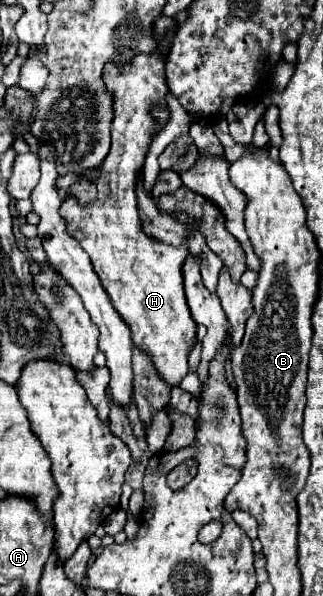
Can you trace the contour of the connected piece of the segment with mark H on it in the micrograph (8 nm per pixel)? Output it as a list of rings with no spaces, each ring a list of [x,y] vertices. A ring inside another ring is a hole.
[[[151,53],[151,55],[135,55],[127,67],[117,69],[115,65],[105,67],[105,85],[107,91],[113,95],[113,121],[111,121],[111,151],[105,157],[101,165],[101,177],[95,181],[97,187],[103,185],[103,179],[107,185],[97,195],[97,201],[91,205],[81,205],[75,201],[75,197],[67,197],[61,205],[61,215],[65,217],[69,225],[69,233],[79,237],[81,249],[89,255],[93,271],[97,273],[103,289],[107,291],[113,307],[117,313],[123,317],[123,321],[131,329],[131,339],[133,345],[139,347],[143,353],[147,353],[155,365],[157,375],[169,385],[175,387],[181,383],[181,379],[189,373],[189,353],[197,345],[197,323],[193,321],[185,293],[181,289],[181,261],[189,257],[185,253],[185,245],[171,247],[167,243],[149,239],[141,227],[139,221],[139,209],[137,209],[137,195],[135,195],[135,183],[137,183],[137,173],[145,163],[145,155],[149,151],[153,135],[159,131],[157,123],[151,117],[151,109],[157,103],[165,103],[165,95],[169,93],[165,85],[165,61],[167,57],[161,57],[161,53]]]

